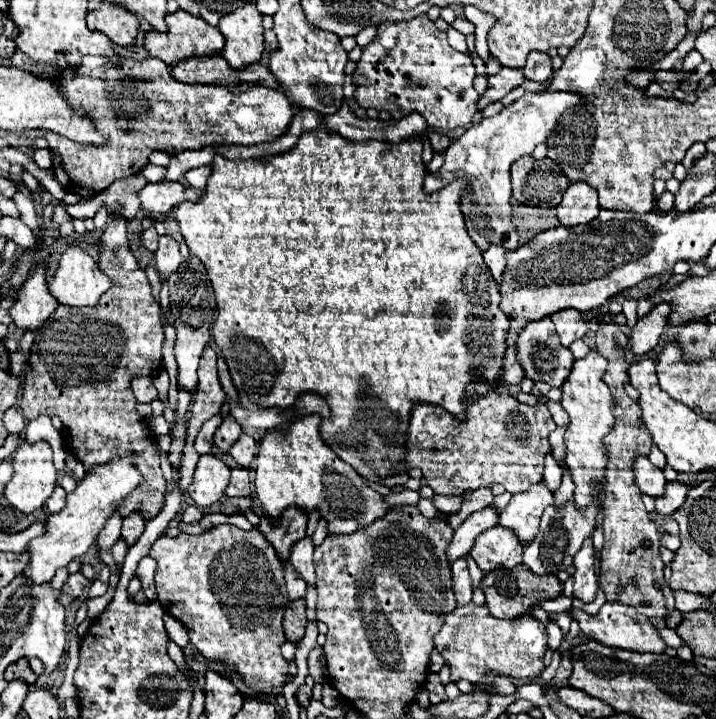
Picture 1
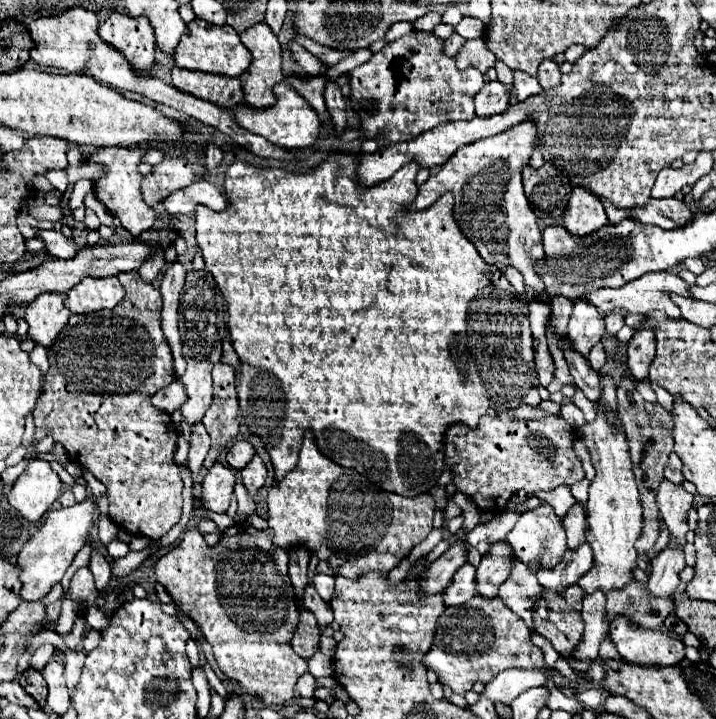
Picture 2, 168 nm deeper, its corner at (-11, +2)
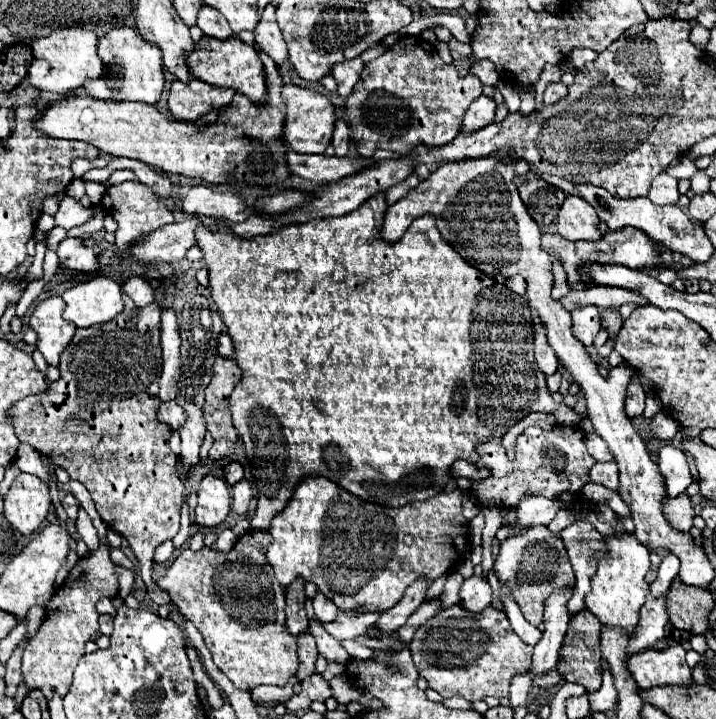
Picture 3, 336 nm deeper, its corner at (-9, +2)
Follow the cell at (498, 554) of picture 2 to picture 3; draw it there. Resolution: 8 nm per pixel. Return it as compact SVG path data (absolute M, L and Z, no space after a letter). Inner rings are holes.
M483 577L465 579L459 591L459 605L471 613L481 613L481 609L491 605L489 583Z

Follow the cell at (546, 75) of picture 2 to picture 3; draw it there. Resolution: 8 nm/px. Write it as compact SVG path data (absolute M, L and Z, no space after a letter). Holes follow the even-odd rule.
M551 83L545 89L545 105L555 105L557 101L565 99L567 95L567 87L563 83Z

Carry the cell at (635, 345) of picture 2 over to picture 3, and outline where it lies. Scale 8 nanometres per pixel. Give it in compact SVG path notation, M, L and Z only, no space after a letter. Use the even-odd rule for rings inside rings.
M633 375L633 381L627 389L627 399L625 399L625 415L631 419L641 417L643 407L645 407L645 391L643 391L637 375Z

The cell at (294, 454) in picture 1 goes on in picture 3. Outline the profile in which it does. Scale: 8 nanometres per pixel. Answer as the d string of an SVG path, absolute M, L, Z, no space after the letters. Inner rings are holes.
M309 477L309 481L301 481L301 485L297 485L291 501L287 503L287 507L281 511L281 515L277 515L273 519L273 525L271 525L271 535L273 535L273 543L267 545L267 563L273 567L273 573L275 573L275 579L279 581L279 585L283 589L287 589L297 577L303 577L307 583L315 583L317 585L317 593L325 595L327 599L331 599L337 609L341 611L363 611L363 613L379 613L379 611L387 611L389 607L393 607L395 603L401 601L403 597L403 591L419 577L427 579L427 583L433 583L437 577L449 573L451 569L459 567L465 559L465 555L471 551L471 539L469 539L469 519L463 517L461 513L461 499L463 499L463 493L461 489L455 489L455 491L449 491L449 493L437 493L435 497L427 499L427 501L415 501L415 503L409 503L405 507L381 507L381 505L375 505L375 503L365 503L365 501L357 501L357 497L349 497L349 493L345 493L341 487L333 485L331 481L325 481L321 477Z

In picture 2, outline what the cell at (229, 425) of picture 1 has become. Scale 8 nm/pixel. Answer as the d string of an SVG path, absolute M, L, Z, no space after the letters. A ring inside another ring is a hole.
M235 441L233 447L227 451L227 463L233 469L243 469L243 465L247 465L247 461L255 455L255 449L249 441Z

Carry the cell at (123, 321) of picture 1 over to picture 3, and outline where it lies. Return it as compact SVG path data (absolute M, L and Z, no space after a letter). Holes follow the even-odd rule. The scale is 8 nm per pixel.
M129 297L125 299L125 311L121 315L117 315L113 321L107 321L105 325L95 325L95 327L89 327L89 329L77 329L73 341L69 343L69 349L65 349L65 353L61 355L61 365L59 365L59 371L61 371L61 379L51 383L49 389L45 393L39 393L35 397L25 397L19 401L19 405L13 405L7 415L13 417L13 427L15 427L15 435L21 443L29 443L35 451L39 451L41 455L45 455L53 467L61 467L69 473L71 479L77 479L81 481L87 491L91 493L93 501L95 501L95 509L99 513L99 517L103 519L103 523L121 533L123 539L127 539L129 547L133 549L137 561L139 561L139 573L143 577L143 583L147 587L147 593L151 595L151 599L157 603L157 605L167 605L169 597L161 597L161 595L167 595L159 589L159 585L153 581L151 577L151 565L153 565L153 553L155 549L167 541L167 539L173 539L179 531L179 511L181 511L181 505L183 505L183 483L177 475L177 455L169 449L169 437L171 437L171 429L161 423L157 419L157 409L159 409L159 401L157 401L157 381L161 377L161 343L159 343L159 325L161 325L161 309L157 309L157 305L147 305L145 309L141 309L141 313L137 313L137 309L133 309L133 301L129 301Z

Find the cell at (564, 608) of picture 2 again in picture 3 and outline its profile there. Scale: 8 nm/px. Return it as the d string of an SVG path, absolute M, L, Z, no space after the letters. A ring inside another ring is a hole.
M583 609L569 623L565 637L565 661L561 661L561 675L565 681L581 683L587 691L601 687L601 623L593 613Z

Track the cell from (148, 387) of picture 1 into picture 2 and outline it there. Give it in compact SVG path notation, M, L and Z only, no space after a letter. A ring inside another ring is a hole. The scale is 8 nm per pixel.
M173 381L173 383L169 383L167 387L163 387L163 389L159 389L159 391L155 393L155 395L151 397L151 403L153 403L157 409L165 411L165 413L173 413L177 407L183 405L185 399L187 399L187 397L185 397L183 385L179 385L177 381Z

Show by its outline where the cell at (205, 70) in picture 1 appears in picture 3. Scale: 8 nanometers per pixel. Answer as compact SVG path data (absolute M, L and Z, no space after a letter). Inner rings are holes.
M191 79L187 85L181 81L173 81L167 109L171 119L175 121L197 121L211 109L227 107L233 95L235 93L231 89L213 87L199 79Z

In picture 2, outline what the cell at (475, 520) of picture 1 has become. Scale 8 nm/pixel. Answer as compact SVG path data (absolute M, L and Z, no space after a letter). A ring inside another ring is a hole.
M453 543L437 561L431 563L425 583L423 583L423 593L441 593L443 589L449 587L455 571L467 563L467 547L465 543Z

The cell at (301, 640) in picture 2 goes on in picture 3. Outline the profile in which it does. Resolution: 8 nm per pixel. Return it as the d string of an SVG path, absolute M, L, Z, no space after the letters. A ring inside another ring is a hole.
M301 633L299 637L299 669L297 669L297 679L303 681L309 675L315 673L315 661L319 657L317 647L315 647L315 639L309 633Z

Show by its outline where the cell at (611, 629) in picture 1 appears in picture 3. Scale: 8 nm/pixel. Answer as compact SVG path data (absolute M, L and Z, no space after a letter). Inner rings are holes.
M679 643L669 645L665 651L649 649L645 653L633 655L627 661L631 675L637 685L647 691L659 685L689 685L691 667L685 661L685 649Z

